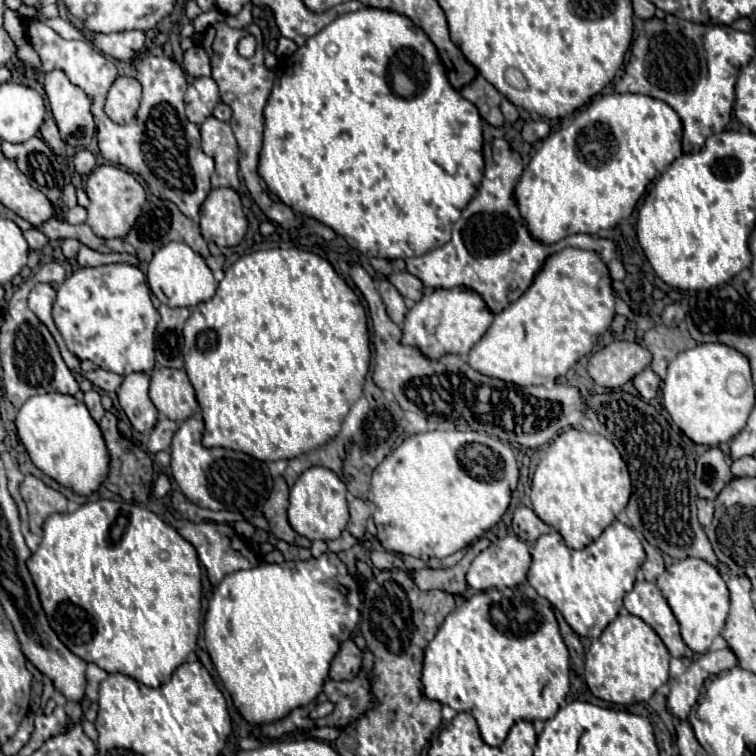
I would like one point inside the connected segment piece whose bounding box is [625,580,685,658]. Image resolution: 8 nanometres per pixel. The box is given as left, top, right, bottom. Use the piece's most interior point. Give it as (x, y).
(645, 601)

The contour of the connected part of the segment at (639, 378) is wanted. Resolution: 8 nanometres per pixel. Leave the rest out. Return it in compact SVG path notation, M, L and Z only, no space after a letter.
M649 366L633 378L633 386L639 390L639 394L641 394L641 398L643 398L645 402L649 402L651 398L657 396L659 384L661 384L661 378L659 378Z

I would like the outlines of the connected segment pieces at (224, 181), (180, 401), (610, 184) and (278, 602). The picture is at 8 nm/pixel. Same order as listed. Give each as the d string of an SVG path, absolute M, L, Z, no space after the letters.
M209 116L201 124L201 150L215 160L215 180L217 186L227 186L237 190L237 142L227 122Z
M155 368L151 372L149 398L161 414L175 422L183 422L199 408L187 374L177 368Z
M643 94L600 95L583 106L567 128L543 140L543 146L531 156L521 174L521 180L517 180L513 198L529 234L543 244L559 242L571 234L597 234L629 218L647 184L681 154L681 120L669 104Z
M323 554L321 558L309 558L305 562L297 560L297 562L283 562L283 564L261 564L257 568L249 568L249 570L237 570L229 576L225 576L221 580L221 584L215 588L213 596L209 598L209 606L207 606L207 614L205 614L205 644L207 644L207 652L215 664L215 670L219 674L219 678L223 680L225 688L229 690L233 704L237 706L237 710L243 714L243 718L251 724L263 724L263 722L275 722L283 716L287 716L293 708L297 706L305 706L309 704L323 688L323 680L327 678L329 672L329 664L333 660L333 656L339 650L341 638L349 638L357 620L359 620L359 604L361 604L361 596L359 596L359 586L355 582L355 576L349 574L349 570L345 568L345 564L335 556L335 554Z

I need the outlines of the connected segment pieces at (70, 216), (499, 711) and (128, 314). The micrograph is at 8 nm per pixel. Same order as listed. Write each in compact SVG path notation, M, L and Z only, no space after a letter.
M75 206L75 208L67 210L63 218L65 218L65 222L69 222L69 224L83 224L85 218L87 218L87 210L81 208L81 206Z
M485 590L479 592L475 596L471 596L469 600L465 600L461 606L457 606L451 614L447 614L447 618L443 620L443 624L439 626L439 632L435 634L435 638L429 642L429 646L425 648L425 660L423 660L423 690L425 696L429 700L437 700L441 704L447 704L451 708L455 708L457 712L469 712L473 714L473 718L479 724L481 736L489 746L501 746L505 736L509 734L509 728L517 722L517 720L549 720L557 714L557 710L565 704L565 696L569 692L569 652L563 644L563 638L559 634L559 626L555 620L555 614L551 610L551 604L547 600L531 600L527 598L523 592L519 590Z
M131 264L77 268L57 288L53 322L79 360L91 360L115 374L151 372L155 366L155 326L159 312L151 302L145 274Z

